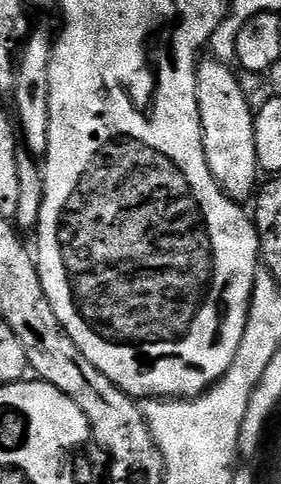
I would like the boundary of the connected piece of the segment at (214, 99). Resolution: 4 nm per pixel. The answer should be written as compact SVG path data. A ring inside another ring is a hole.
M215 58L201 59L196 66L196 97L198 114L202 122L202 146L206 154L206 166L214 174L214 182L230 199L244 206L258 191L256 176L261 175L258 150L254 150L254 106L240 89L229 65Z

